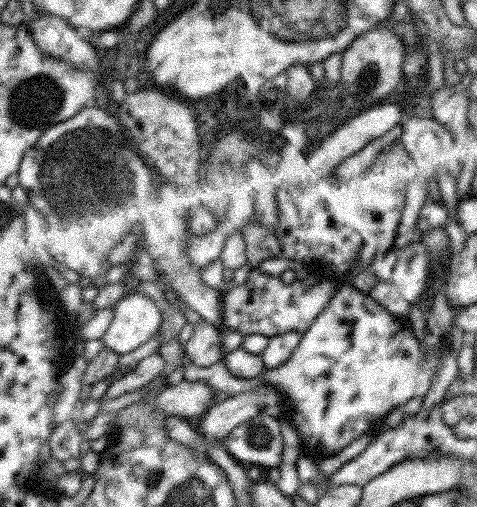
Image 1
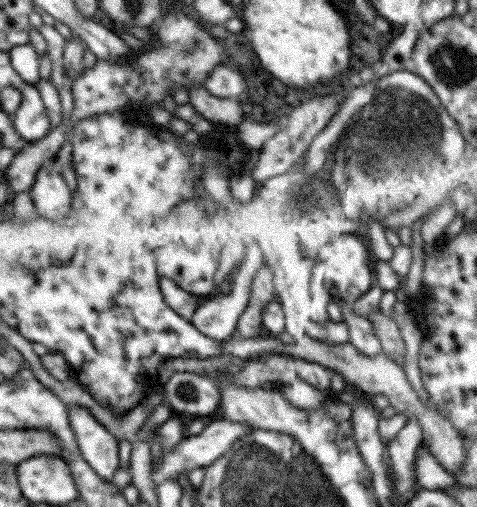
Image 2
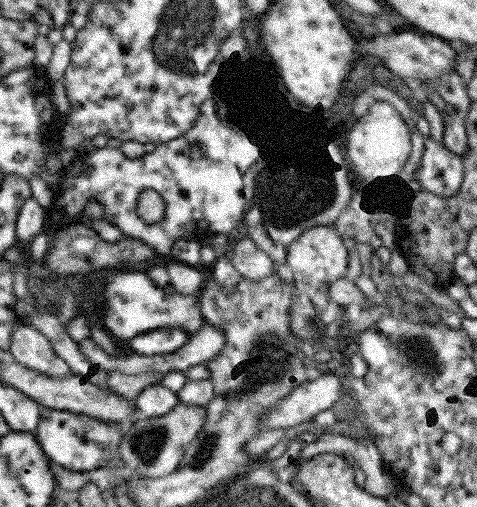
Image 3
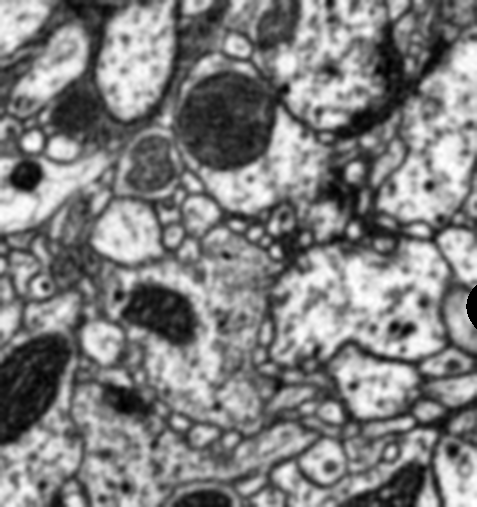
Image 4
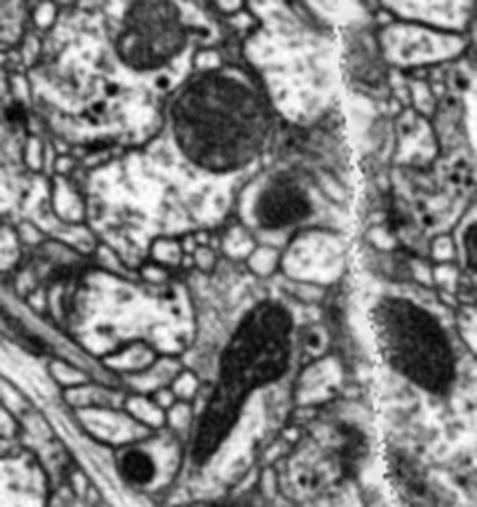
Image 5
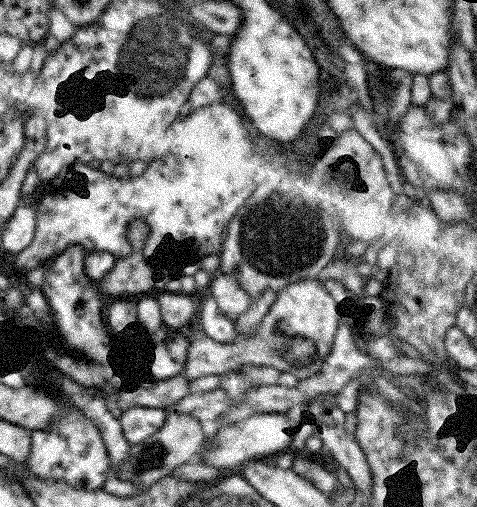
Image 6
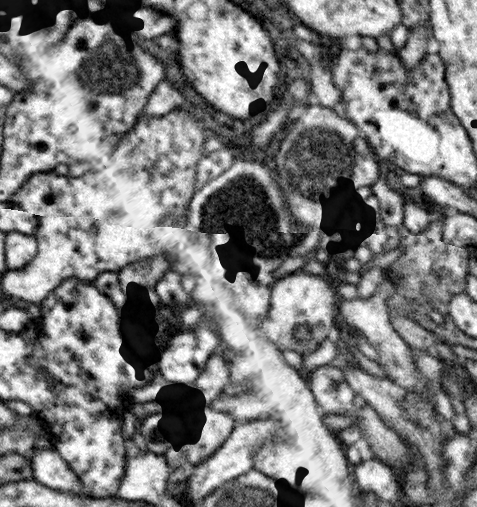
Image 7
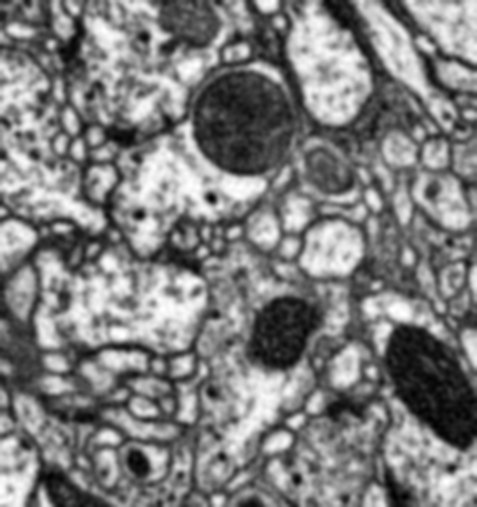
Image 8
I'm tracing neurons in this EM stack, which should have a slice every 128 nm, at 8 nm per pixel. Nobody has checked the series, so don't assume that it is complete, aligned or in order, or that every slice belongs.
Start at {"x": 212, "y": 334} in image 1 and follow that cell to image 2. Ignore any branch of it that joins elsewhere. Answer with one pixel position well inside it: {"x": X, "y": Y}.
{"x": 250, "y": 325}

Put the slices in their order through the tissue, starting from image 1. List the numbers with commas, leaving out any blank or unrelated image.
1, 2, 7, 6, 3, 5, 8, 4

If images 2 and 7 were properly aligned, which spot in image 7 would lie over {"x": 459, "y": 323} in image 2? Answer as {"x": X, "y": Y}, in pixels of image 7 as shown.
{"x": 417, "y": 354}

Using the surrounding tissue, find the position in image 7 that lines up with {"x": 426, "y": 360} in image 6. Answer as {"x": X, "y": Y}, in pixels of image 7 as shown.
{"x": 428, "y": 330}

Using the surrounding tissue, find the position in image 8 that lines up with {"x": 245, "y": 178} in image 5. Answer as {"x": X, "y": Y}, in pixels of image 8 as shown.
{"x": 265, "y": 178}

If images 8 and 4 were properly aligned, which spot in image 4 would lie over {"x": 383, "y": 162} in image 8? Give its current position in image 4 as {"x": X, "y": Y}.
{"x": 86, "y": 157}

